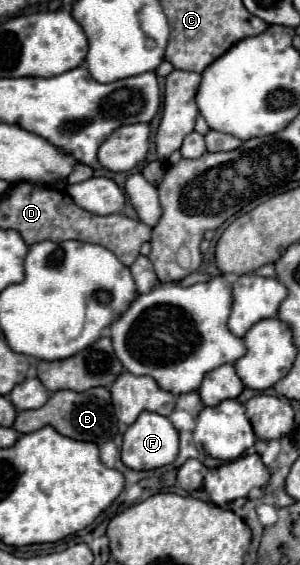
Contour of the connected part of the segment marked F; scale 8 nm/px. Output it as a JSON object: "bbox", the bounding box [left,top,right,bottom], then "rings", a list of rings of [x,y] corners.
{"bbox":[122,411,178,471],"rings":[[[144,411],[124,433],[122,443],[122,463],[134,471],[144,469],[158,469],[168,463],[172,463],[178,457],[178,431],[168,421],[168,417],[162,417],[158,413]]]}

